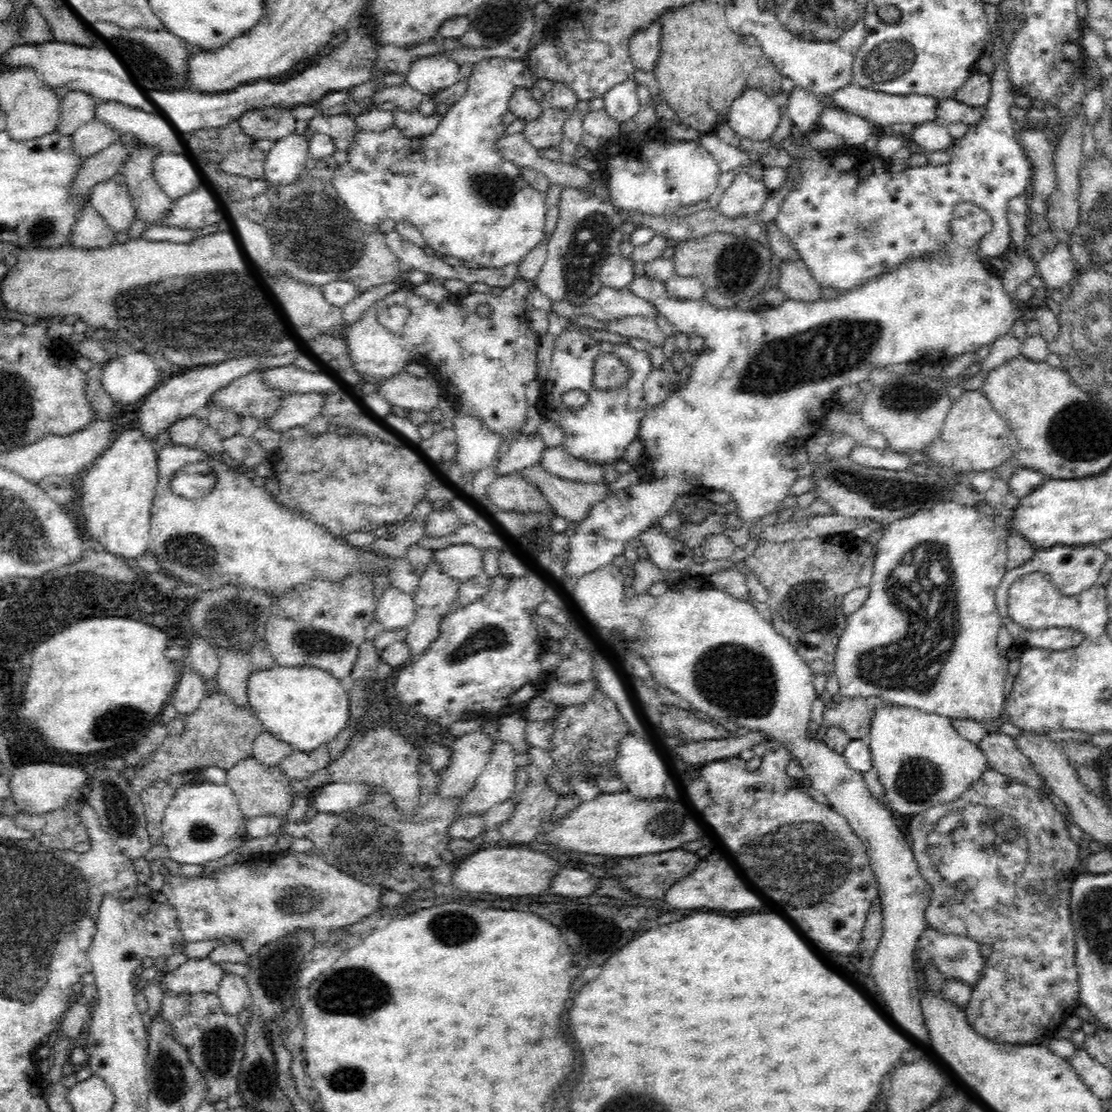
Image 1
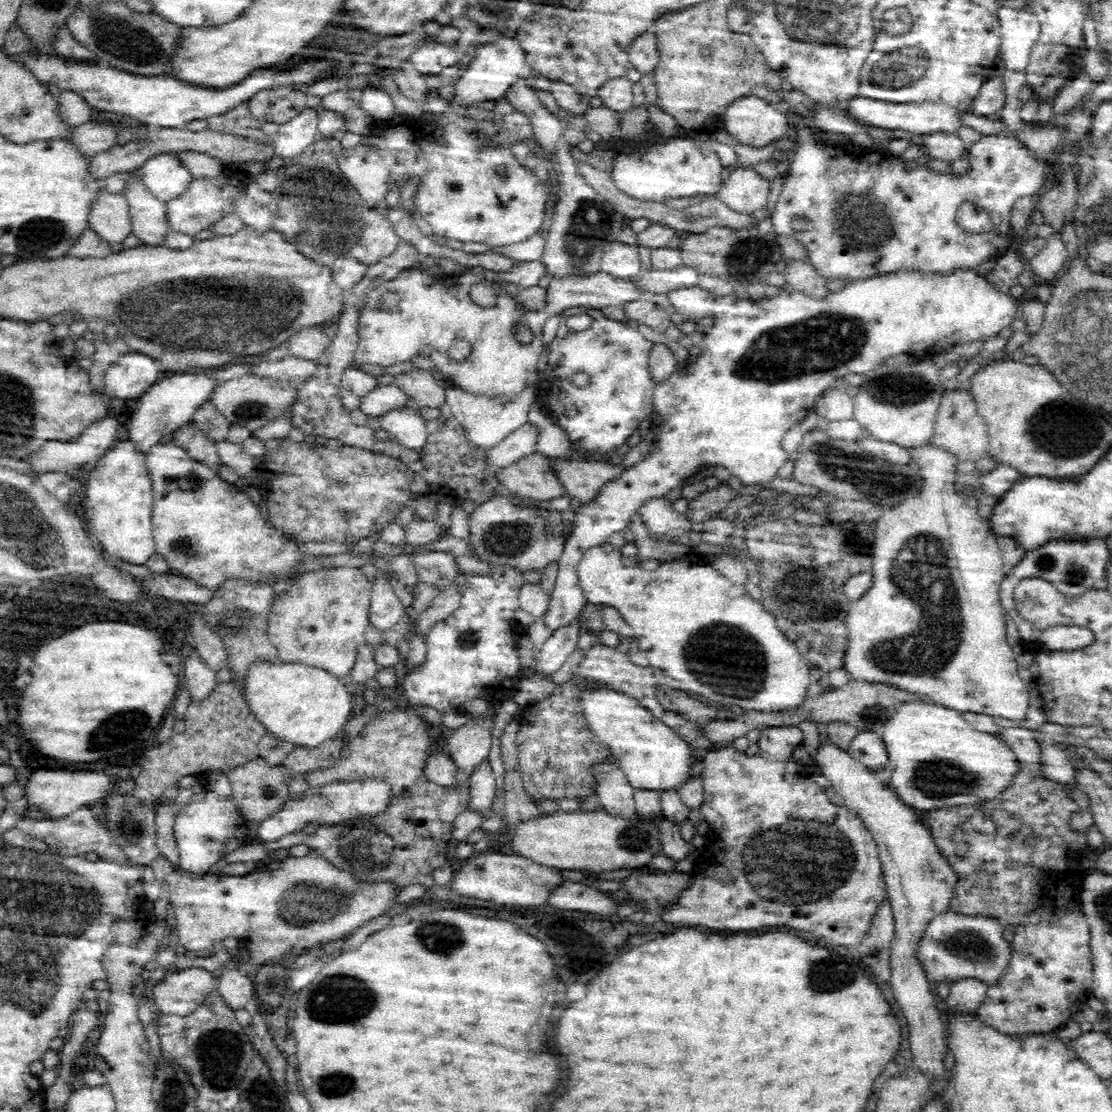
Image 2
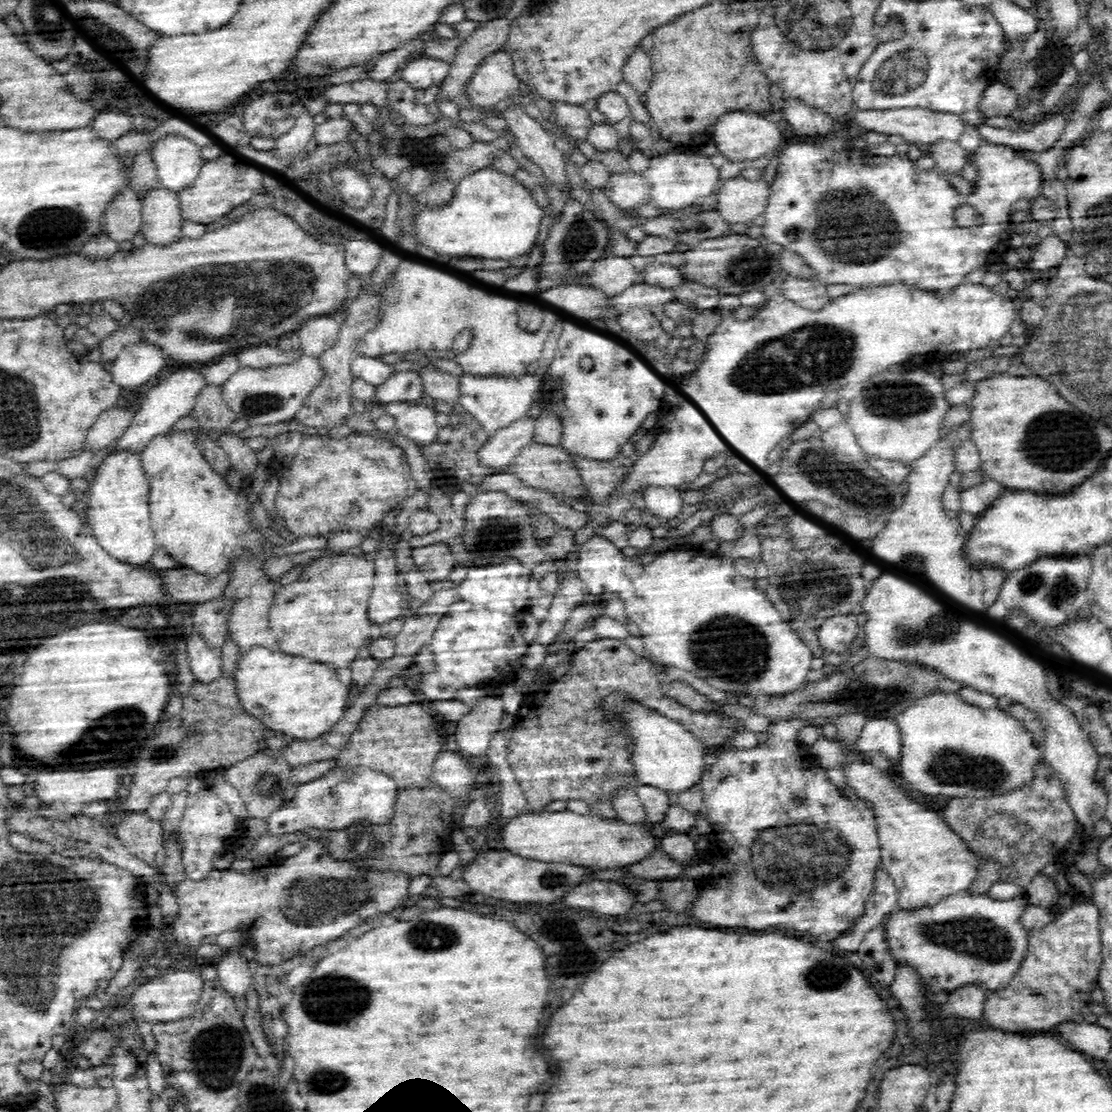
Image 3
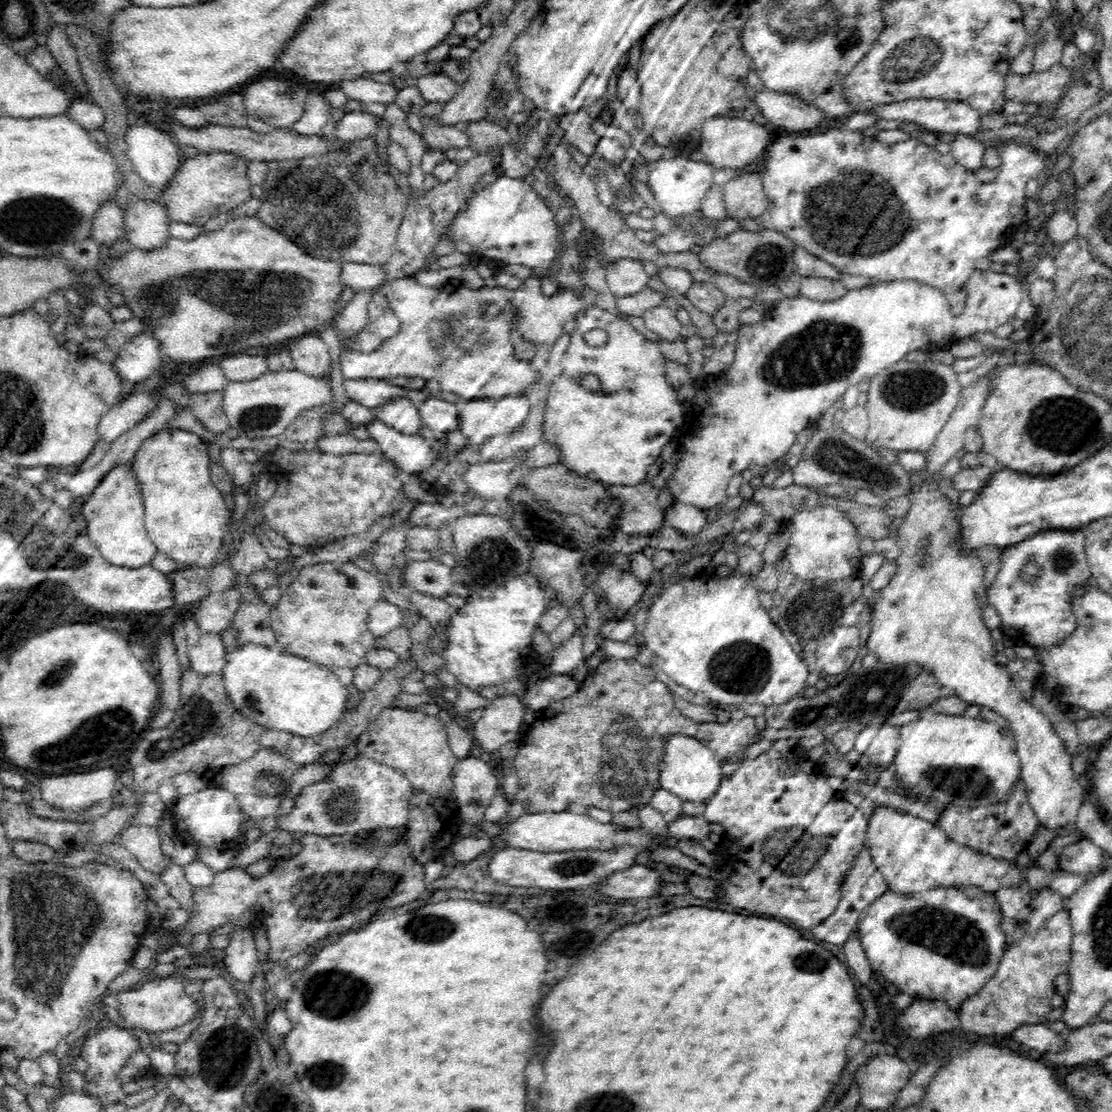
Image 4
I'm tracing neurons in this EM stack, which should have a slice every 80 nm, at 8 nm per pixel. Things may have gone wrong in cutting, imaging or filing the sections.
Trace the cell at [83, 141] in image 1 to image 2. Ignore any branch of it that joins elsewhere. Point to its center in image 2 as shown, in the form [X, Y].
[92, 140]

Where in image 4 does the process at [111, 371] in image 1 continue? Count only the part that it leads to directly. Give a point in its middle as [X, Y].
[136, 360]

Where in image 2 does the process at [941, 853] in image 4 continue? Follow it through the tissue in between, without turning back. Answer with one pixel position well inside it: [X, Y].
[920, 884]

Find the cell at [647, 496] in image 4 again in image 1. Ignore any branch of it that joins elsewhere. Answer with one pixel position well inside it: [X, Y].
[571, 500]

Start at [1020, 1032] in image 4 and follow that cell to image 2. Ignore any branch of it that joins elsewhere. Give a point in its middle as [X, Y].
[1096, 1049]

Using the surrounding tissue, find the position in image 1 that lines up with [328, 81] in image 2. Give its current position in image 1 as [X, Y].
[323, 104]

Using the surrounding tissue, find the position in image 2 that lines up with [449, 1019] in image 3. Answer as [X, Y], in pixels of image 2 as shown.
[448, 1021]

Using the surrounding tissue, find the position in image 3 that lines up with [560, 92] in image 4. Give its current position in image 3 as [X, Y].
[559, 84]

